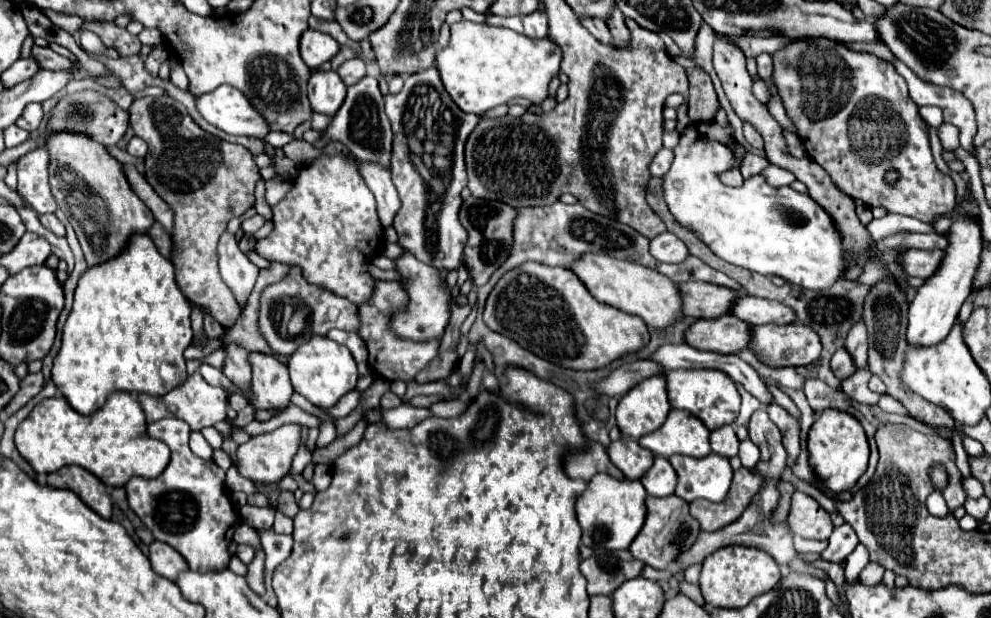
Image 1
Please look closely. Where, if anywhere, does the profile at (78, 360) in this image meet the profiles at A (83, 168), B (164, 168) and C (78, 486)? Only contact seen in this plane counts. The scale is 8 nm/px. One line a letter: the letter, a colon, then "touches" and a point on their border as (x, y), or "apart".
A: touches (121, 250)
B: touches (176, 283)
C: apart

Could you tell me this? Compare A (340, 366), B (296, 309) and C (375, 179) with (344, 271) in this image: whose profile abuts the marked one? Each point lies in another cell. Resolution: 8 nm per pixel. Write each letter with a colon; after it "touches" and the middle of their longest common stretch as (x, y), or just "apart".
A: apart
B: touches (322, 285)
C: touches (370, 192)

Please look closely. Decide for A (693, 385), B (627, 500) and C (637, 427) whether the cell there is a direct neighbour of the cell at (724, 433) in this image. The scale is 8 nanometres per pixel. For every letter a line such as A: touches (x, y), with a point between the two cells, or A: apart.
A: touches (721, 426)
B: apart
C: apart

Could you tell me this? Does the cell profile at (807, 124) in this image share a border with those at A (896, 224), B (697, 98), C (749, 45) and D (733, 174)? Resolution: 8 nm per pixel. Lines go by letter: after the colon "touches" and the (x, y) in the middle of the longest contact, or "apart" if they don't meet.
A: touches (911, 217)
B: apart
C: touches (782, 47)
D: apart

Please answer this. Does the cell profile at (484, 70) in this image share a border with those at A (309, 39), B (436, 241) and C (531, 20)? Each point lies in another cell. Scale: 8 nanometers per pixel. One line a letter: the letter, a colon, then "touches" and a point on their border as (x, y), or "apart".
A: apart
B: touches (452, 97)
C: touches (534, 38)

